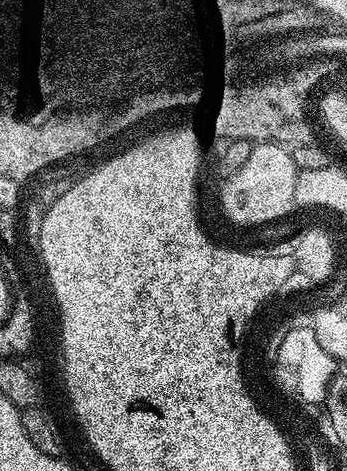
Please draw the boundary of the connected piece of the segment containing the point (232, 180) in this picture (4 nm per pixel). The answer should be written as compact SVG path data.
M266 141L263 144L254 144L249 161L241 166L235 174L229 174L222 182L219 189L219 205L223 213L235 225L268 226L274 222L282 222L290 218L290 213L297 209L295 196L297 195L297 183L300 170L295 165L292 150L286 145L276 144L274 141Z

